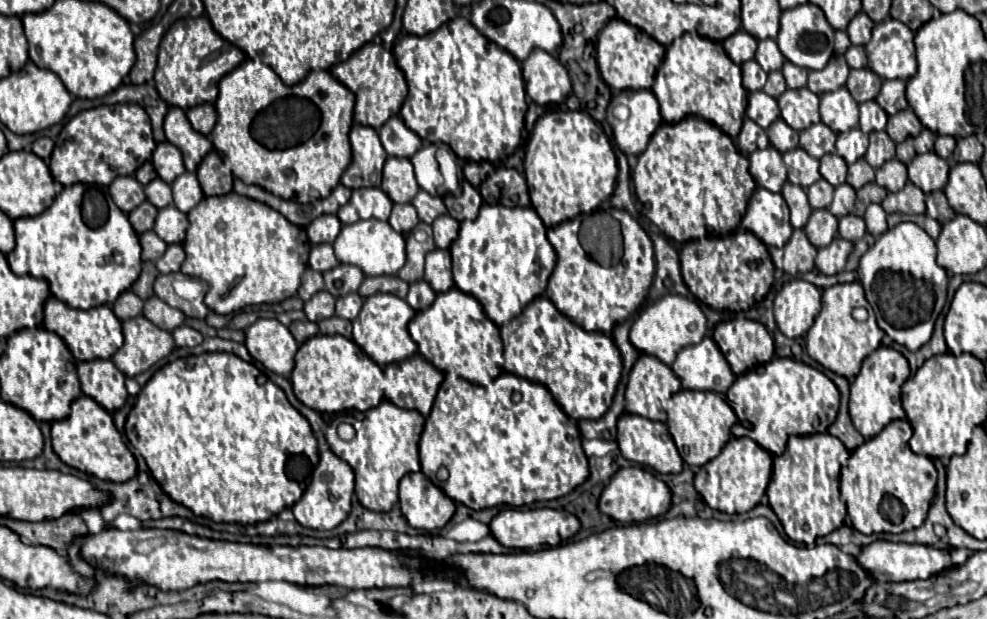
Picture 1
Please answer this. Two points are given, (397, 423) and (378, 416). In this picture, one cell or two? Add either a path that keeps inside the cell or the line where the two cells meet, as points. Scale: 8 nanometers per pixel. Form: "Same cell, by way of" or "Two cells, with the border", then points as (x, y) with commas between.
Same cell, by way of (395, 414)

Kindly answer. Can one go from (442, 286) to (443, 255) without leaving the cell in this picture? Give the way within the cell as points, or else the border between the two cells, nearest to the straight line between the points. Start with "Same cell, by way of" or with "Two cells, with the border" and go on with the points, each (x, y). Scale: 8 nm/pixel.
Same cell, by way of (429, 268)

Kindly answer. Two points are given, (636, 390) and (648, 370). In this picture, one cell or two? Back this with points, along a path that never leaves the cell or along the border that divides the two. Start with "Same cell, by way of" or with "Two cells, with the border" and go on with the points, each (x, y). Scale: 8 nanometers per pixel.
Same cell, by way of (634, 380)

